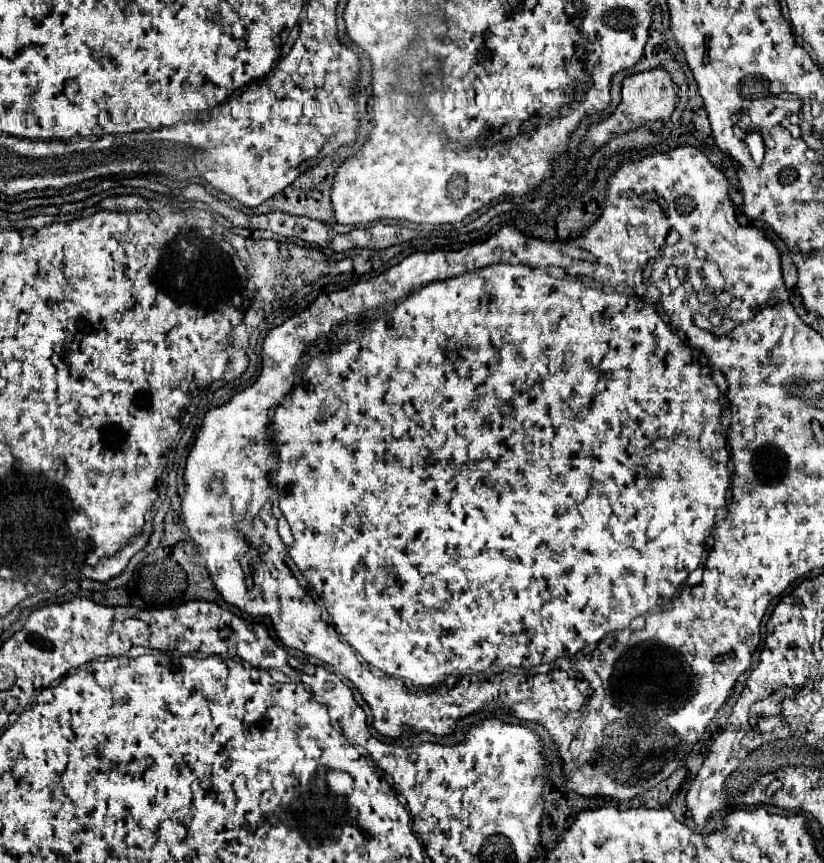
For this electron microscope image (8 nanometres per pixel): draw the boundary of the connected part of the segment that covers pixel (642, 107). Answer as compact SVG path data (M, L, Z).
M655 68L655 70L647 70L647 72L639 72L633 74L629 78L623 80L623 90L621 90L621 104L617 106L617 110L603 122L593 124L587 132L589 140L593 140L593 144L597 148L601 148L603 144L607 144L611 138L621 136L625 132L631 132L635 128L641 128L647 122L665 122L671 118L679 96L677 96L677 84L671 80L671 74L663 68Z

